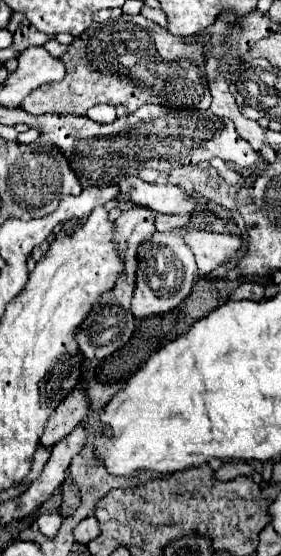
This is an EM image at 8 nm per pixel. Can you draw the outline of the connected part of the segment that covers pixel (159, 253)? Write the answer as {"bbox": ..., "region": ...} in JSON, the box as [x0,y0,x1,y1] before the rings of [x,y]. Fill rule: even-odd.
{"bbox":[131,232,197,318],"region":[[[157,232],[149,242],[139,248],[139,282],[135,288],[135,296],[131,302],[131,310],[135,318],[145,318],[153,314],[165,314],[173,310],[181,300],[185,300],[191,292],[191,286],[197,278],[195,258],[191,248],[177,232]]]}

